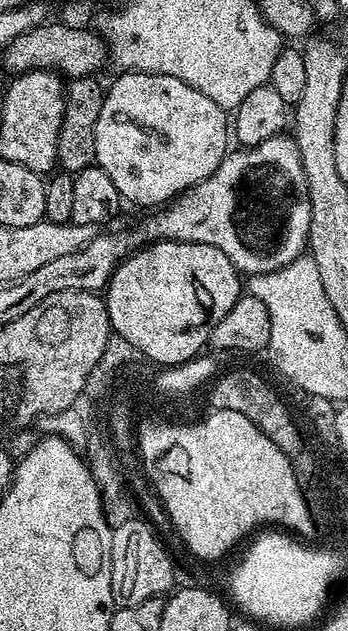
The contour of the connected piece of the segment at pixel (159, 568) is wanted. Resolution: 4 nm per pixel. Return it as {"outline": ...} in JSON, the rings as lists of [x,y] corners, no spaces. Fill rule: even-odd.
{"outline":[[[136,517],[111,532],[111,584],[116,608],[166,596],[176,586],[175,563],[154,529],[150,522]]]}

